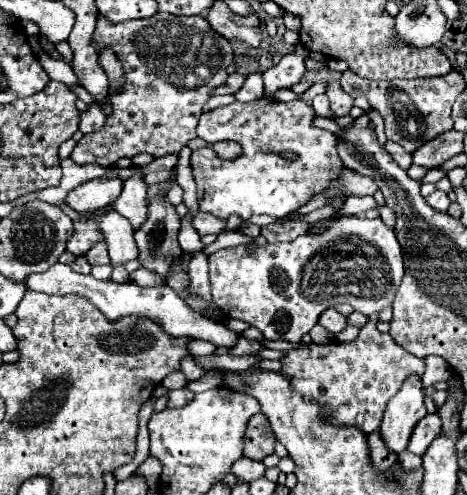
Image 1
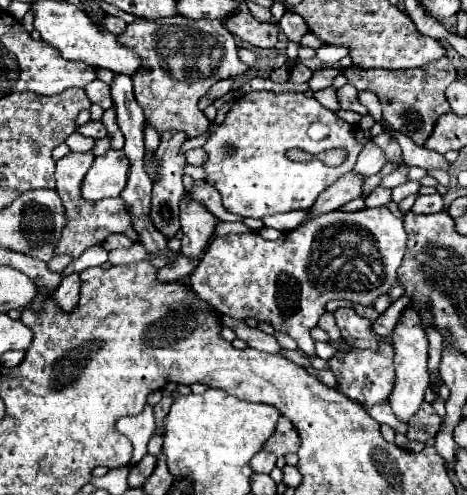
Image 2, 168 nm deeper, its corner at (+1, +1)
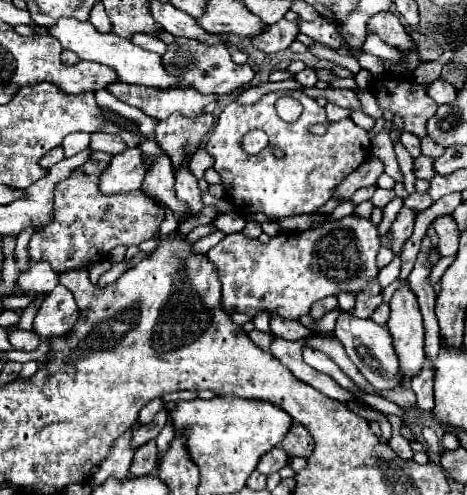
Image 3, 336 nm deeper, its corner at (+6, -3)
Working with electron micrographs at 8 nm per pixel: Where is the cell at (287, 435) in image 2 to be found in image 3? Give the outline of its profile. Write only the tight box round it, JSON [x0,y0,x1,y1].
[280,422,314,458]

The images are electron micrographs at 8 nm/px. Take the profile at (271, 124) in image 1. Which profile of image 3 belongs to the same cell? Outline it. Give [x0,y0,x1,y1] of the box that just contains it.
[206,90,370,218]

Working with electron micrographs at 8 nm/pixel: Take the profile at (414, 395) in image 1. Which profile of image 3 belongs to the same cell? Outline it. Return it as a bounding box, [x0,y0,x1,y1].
[388,280,426,380]

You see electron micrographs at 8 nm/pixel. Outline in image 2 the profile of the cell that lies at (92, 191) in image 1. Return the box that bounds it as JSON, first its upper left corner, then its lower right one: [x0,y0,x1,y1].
[81,150,127,202]

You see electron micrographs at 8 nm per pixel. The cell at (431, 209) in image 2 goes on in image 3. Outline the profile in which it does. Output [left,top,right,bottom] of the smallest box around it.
[390,208,416,256]

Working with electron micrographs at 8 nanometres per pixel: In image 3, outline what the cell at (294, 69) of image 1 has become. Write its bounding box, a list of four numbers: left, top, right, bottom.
[294,68,318,86]

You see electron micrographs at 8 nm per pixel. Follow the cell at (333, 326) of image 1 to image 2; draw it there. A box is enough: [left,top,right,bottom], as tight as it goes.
[333,308,379,348]

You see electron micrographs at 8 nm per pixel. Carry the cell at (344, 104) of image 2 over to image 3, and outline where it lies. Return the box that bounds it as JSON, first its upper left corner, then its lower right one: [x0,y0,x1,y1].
[301,86,360,110]

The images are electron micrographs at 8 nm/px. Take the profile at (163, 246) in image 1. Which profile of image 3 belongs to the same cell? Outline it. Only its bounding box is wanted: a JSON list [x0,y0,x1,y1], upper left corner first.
[156,114,212,168]

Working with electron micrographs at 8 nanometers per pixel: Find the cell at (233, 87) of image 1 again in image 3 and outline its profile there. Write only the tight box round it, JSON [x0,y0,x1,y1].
[108,82,216,120]

